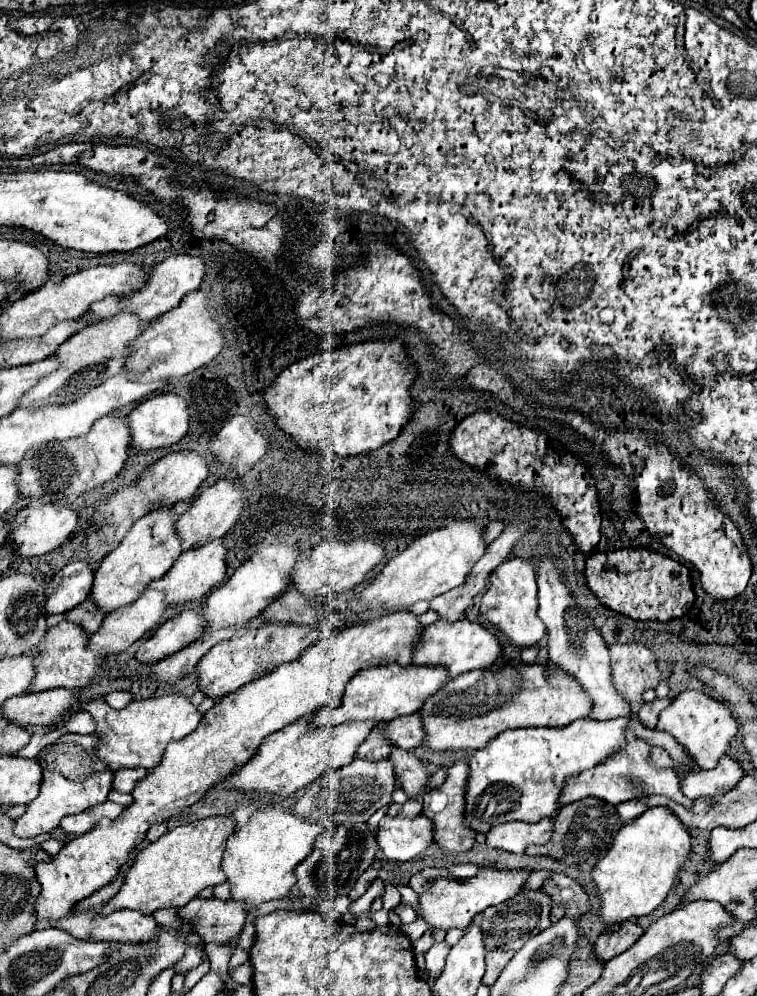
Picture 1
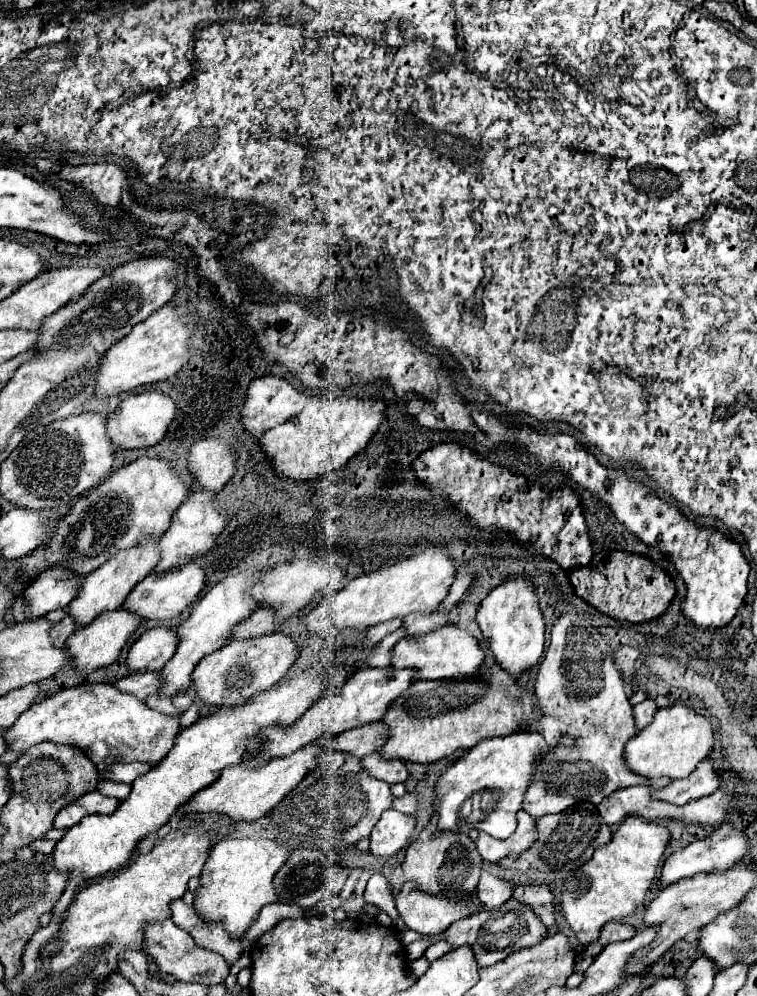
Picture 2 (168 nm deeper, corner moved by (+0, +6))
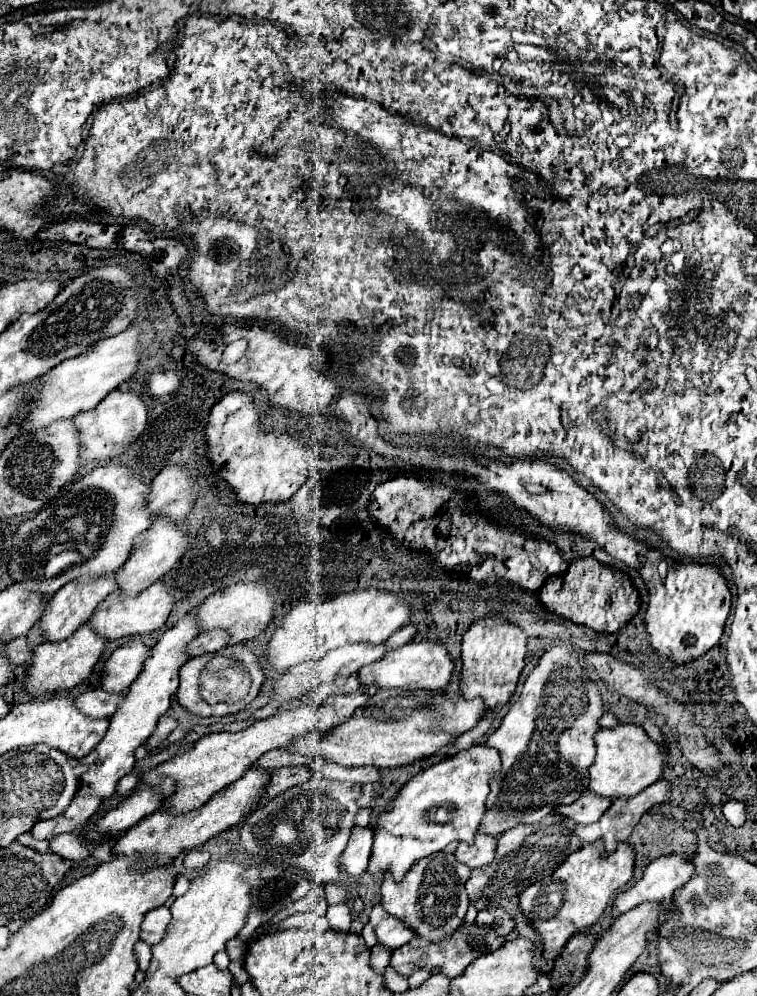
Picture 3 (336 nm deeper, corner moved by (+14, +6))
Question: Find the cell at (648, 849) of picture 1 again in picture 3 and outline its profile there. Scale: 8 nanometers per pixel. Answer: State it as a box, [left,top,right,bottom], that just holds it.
[519,842,635,958]

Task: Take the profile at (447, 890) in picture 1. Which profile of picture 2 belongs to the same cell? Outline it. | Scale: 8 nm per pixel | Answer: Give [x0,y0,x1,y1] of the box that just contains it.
[395,884,479,936]

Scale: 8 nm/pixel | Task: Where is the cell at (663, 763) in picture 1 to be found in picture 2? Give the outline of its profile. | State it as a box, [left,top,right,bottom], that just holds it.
[625,702,713,780]

